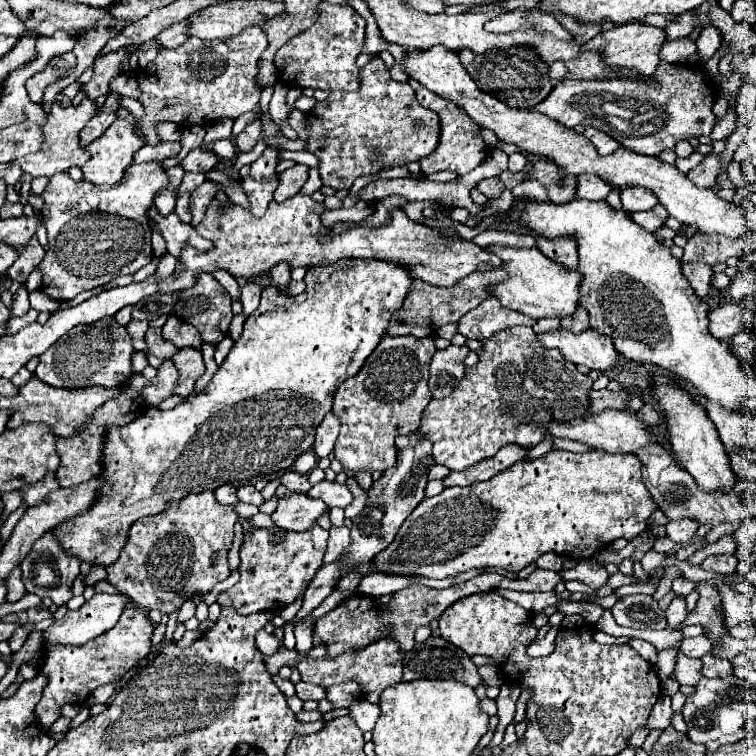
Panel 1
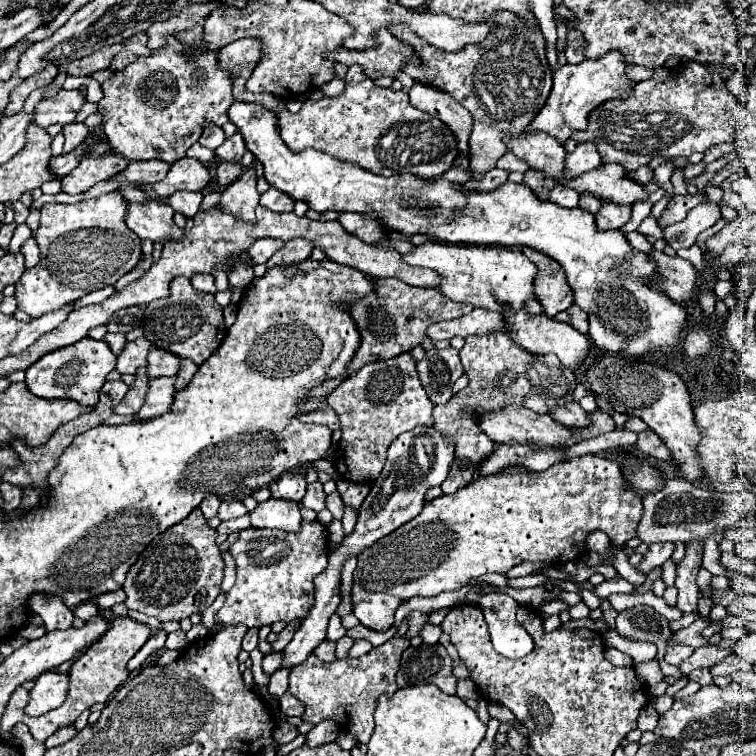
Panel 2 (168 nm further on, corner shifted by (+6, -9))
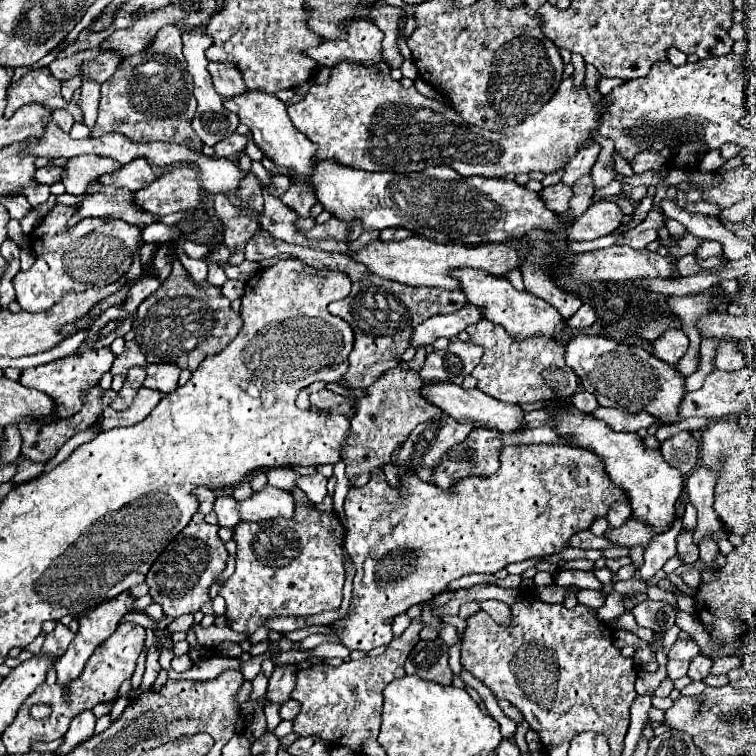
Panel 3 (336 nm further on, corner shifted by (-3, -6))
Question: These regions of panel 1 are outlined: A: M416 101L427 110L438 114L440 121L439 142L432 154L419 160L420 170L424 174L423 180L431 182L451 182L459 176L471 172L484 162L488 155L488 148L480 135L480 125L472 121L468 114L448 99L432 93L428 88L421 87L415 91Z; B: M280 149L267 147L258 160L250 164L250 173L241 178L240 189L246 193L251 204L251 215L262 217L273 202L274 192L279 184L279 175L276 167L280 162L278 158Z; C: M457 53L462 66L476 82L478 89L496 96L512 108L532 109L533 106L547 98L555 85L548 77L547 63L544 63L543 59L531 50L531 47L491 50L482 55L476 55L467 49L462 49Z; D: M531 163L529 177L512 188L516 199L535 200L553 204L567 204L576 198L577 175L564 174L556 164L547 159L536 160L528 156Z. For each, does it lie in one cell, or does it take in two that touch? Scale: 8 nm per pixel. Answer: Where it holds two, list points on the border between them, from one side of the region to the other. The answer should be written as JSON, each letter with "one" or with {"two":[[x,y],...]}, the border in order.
{"A":{"two":[[424,175],[442,169],[454,171],[459,175]]},"B":"one","C":"one","D":{"two":[[528,178],[534,178],[543,185],[549,200]]}}

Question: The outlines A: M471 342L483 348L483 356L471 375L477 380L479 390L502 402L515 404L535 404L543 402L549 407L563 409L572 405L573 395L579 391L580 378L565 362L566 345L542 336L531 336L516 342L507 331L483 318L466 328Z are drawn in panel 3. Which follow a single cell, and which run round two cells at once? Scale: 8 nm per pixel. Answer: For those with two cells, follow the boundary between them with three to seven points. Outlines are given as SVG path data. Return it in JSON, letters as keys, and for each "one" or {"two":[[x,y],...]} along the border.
{"A":"one"}

